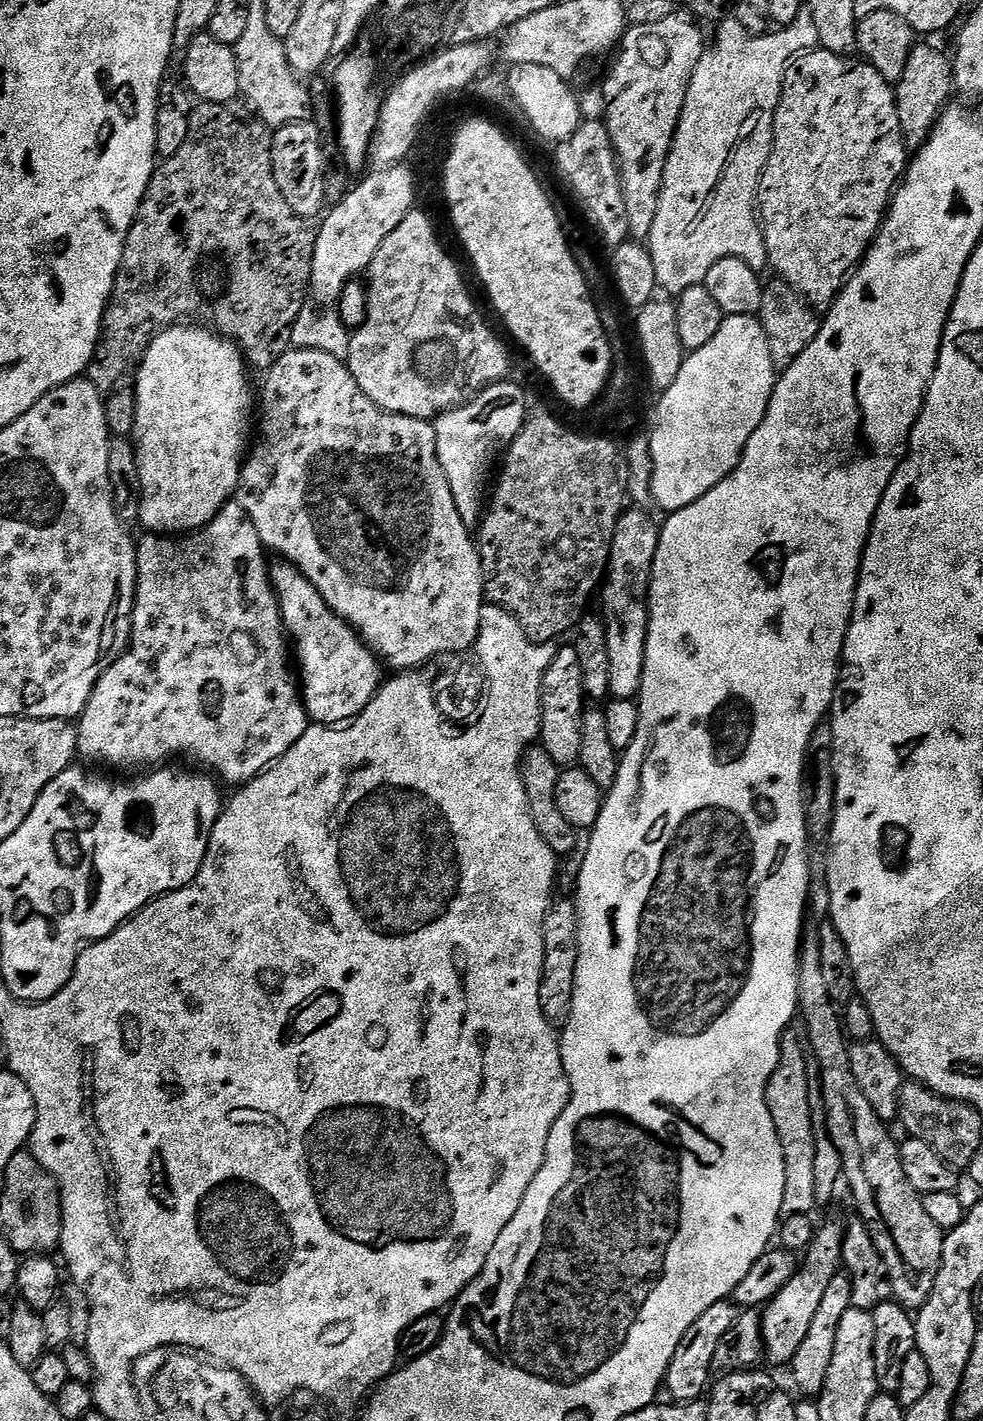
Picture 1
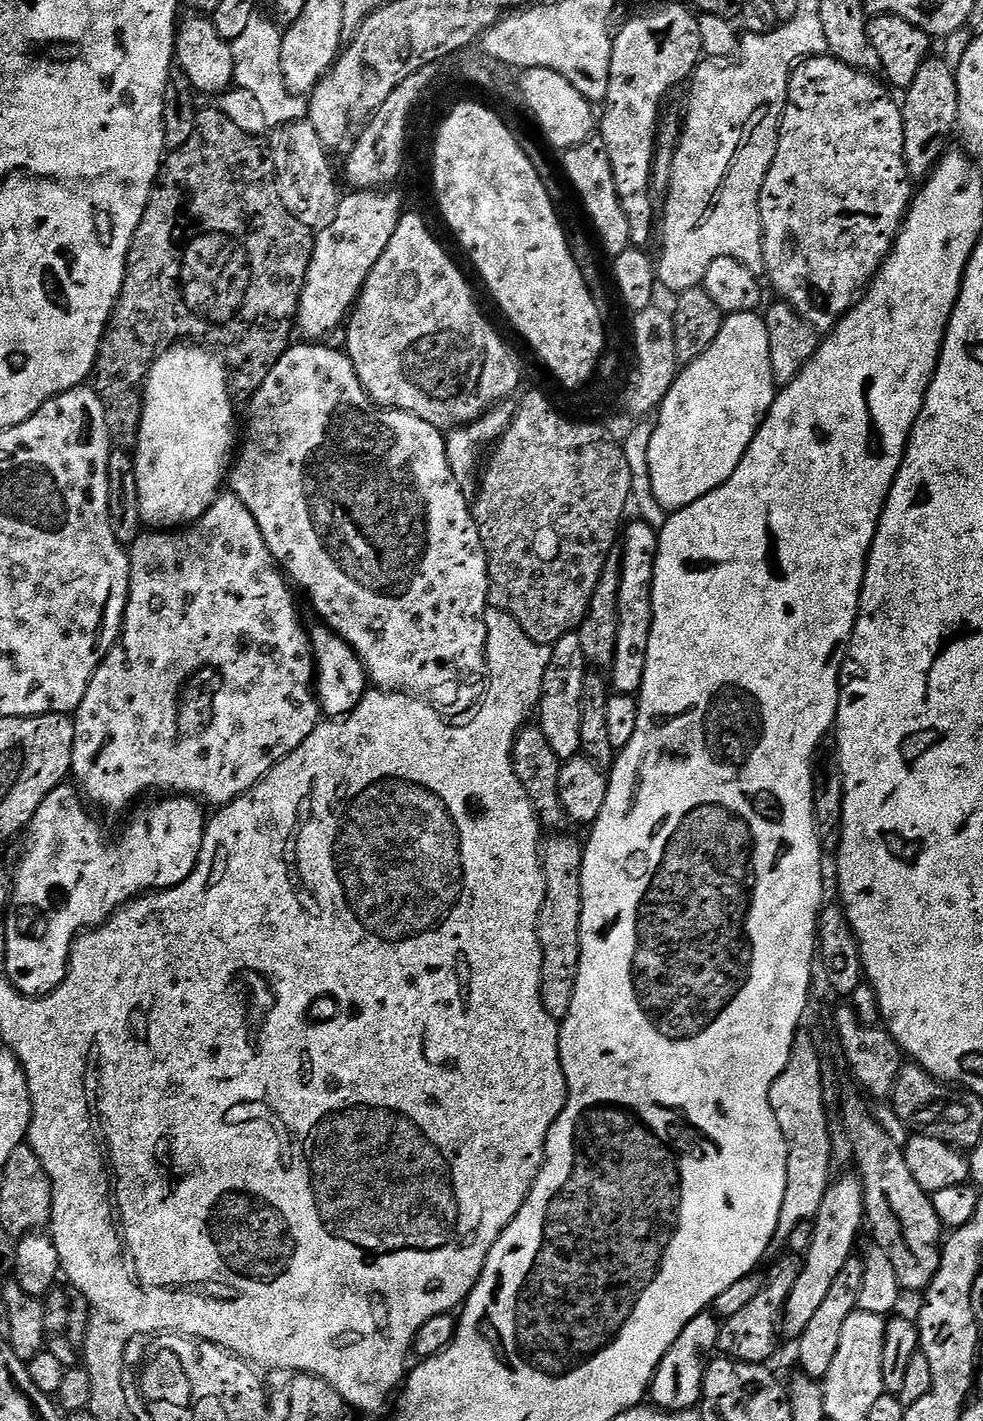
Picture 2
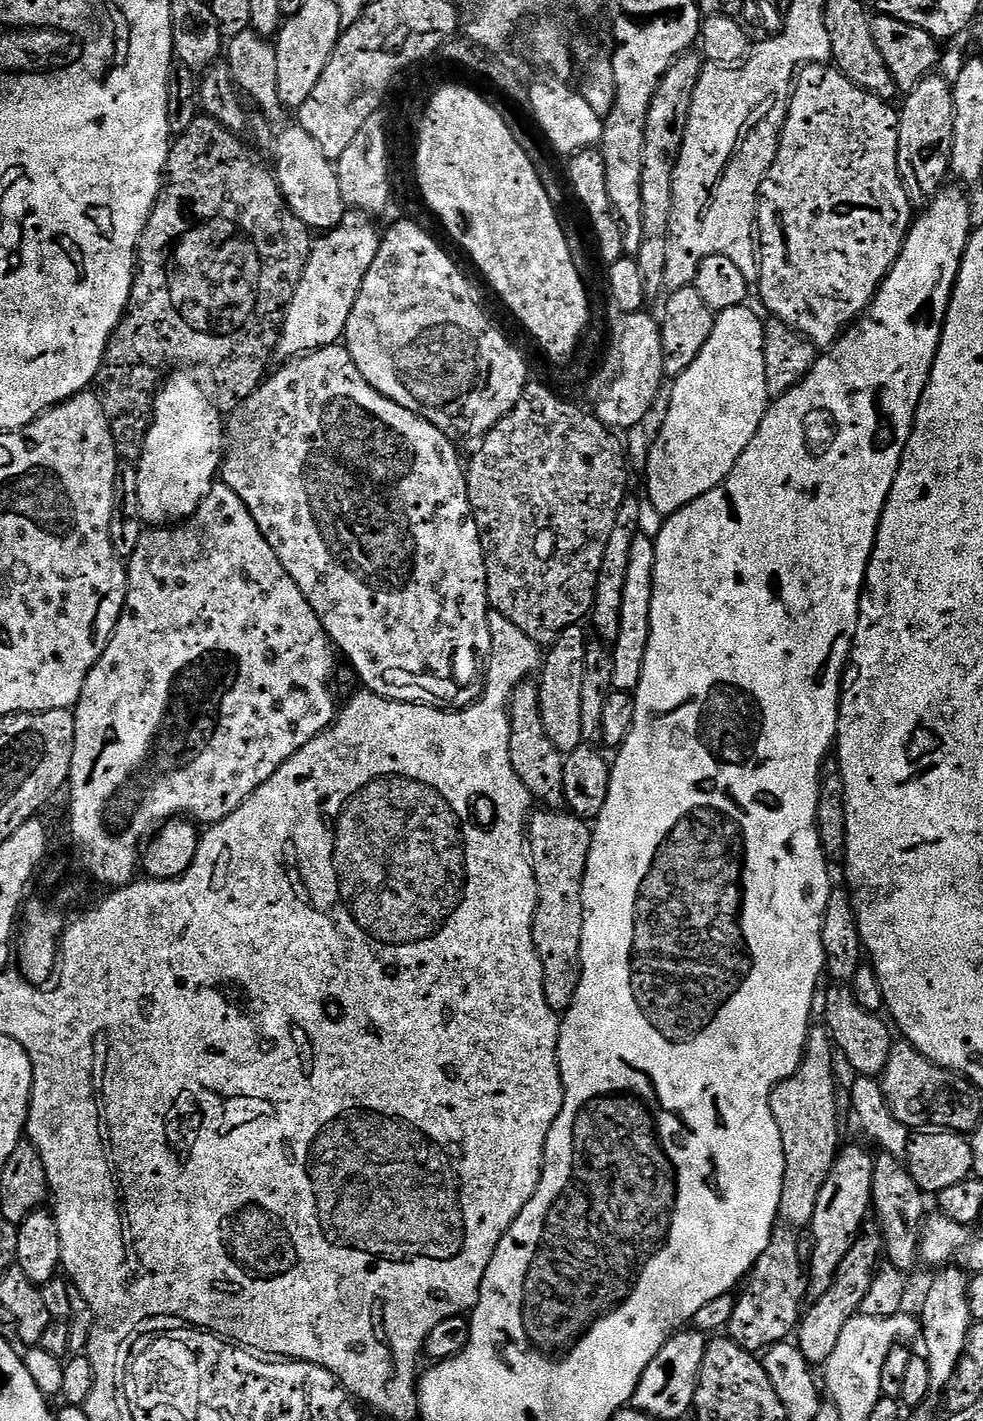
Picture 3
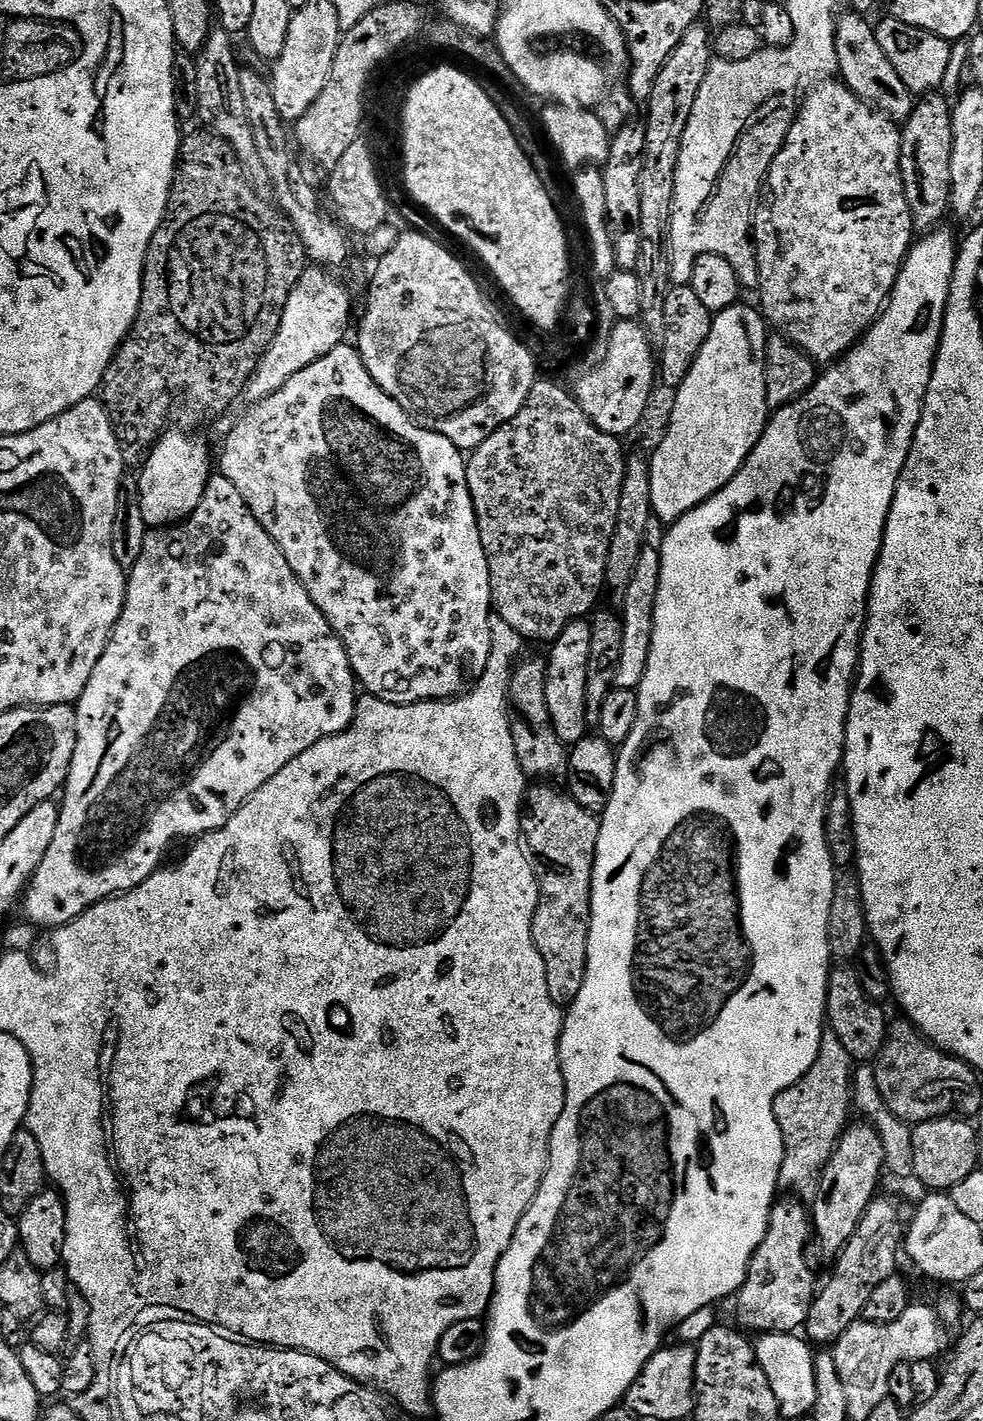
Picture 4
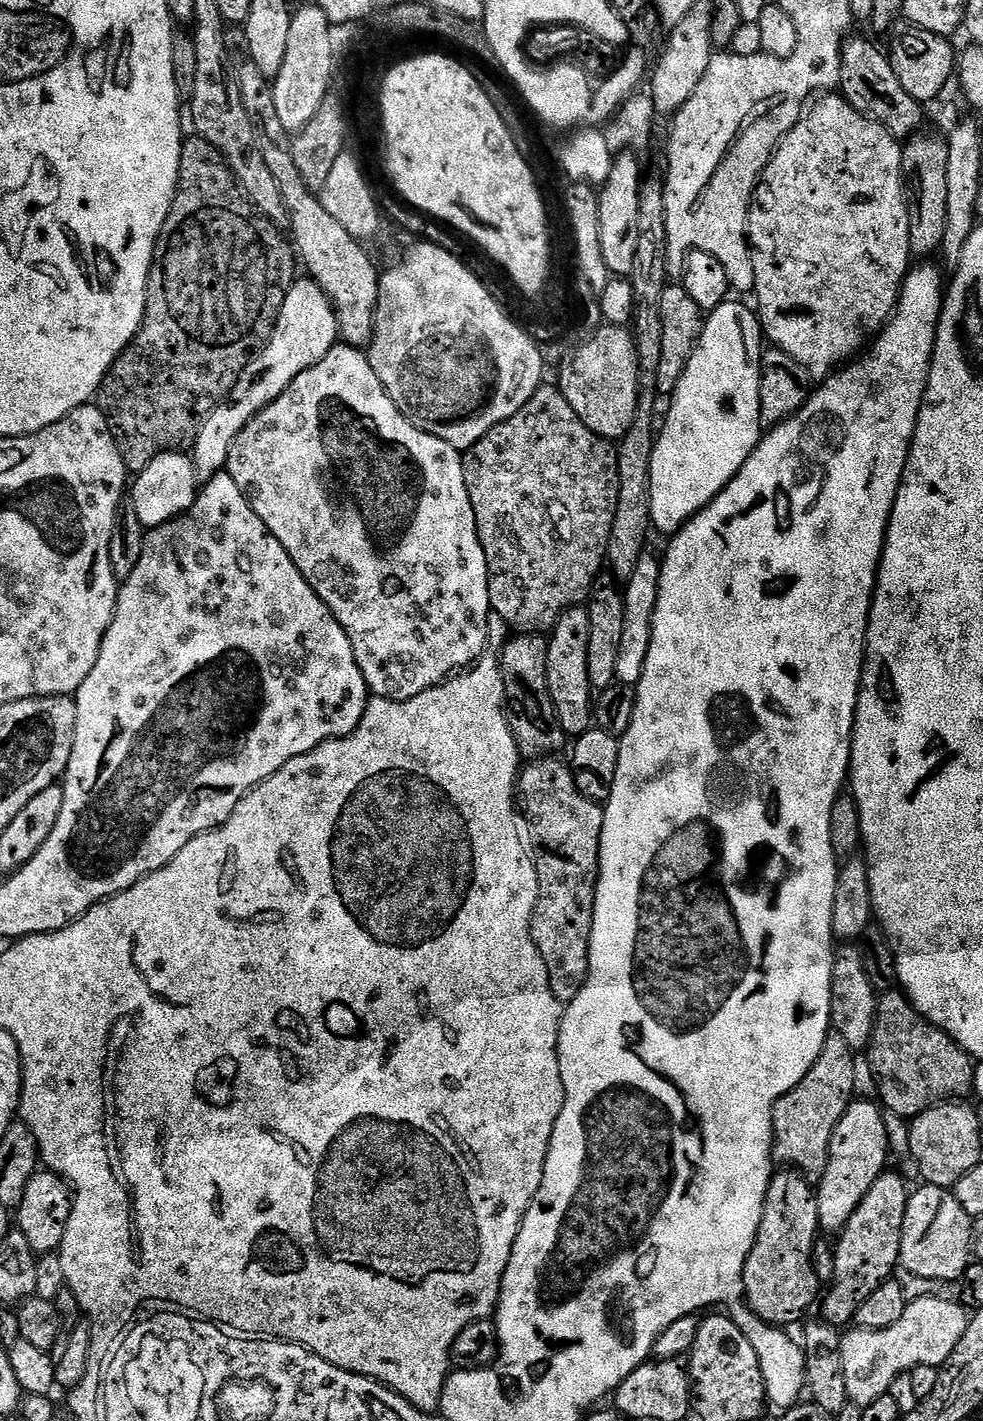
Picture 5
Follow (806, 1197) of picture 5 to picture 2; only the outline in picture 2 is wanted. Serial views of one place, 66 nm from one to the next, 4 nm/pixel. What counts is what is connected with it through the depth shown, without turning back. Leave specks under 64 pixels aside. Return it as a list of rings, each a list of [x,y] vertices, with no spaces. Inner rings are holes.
[[[787,1258],[788,1260],[780,1260],[776,1265],[773,1266],[772,1269],[769,1270],[768,1276],[766,1272],[766,1279],[760,1285],[760,1293],[758,1294],[758,1298],[753,1298],[753,1300],[744,1307],[743,1310],[738,1310],[738,1314],[734,1314],[730,1319],[723,1321],[720,1325],[720,1343],[718,1345],[719,1351],[723,1353],[725,1357],[729,1360],[741,1360],[744,1364],[762,1364],[767,1365],[769,1363],[768,1359],[771,1358],[772,1355],[776,1352],[776,1332],[778,1336],[778,1329],[781,1327],[782,1321],[784,1319],[784,1307],[786,1306],[786,1302],[790,1298],[790,1294],[794,1290],[794,1286],[798,1282],[798,1274],[801,1270],[801,1265],[797,1263],[795,1259]]]

